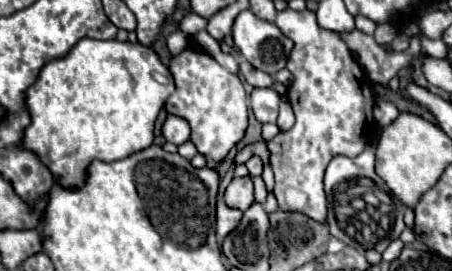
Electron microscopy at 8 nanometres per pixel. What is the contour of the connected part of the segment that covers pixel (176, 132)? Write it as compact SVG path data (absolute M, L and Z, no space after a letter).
M166 116L164 124L162 124L162 136L168 142L180 146L190 138L190 126L186 124L186 120L182 120L178 116Z

